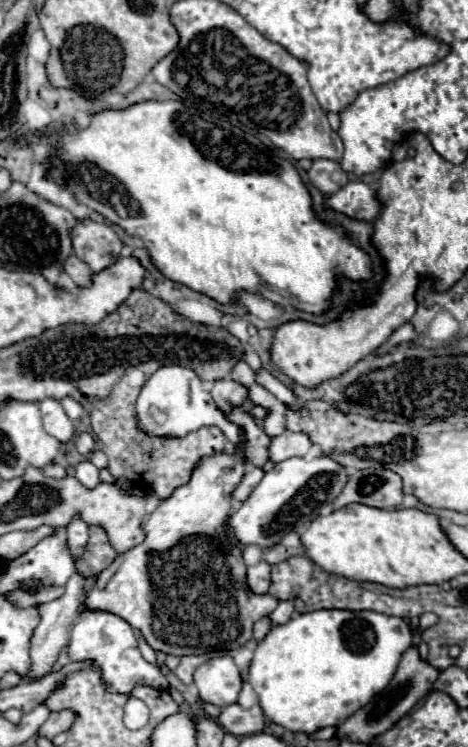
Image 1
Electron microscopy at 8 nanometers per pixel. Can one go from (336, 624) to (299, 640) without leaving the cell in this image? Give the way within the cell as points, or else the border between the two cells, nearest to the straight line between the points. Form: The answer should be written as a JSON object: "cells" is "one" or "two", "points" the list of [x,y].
{"cells":"one","points":[[318,627],[310,641]]}

